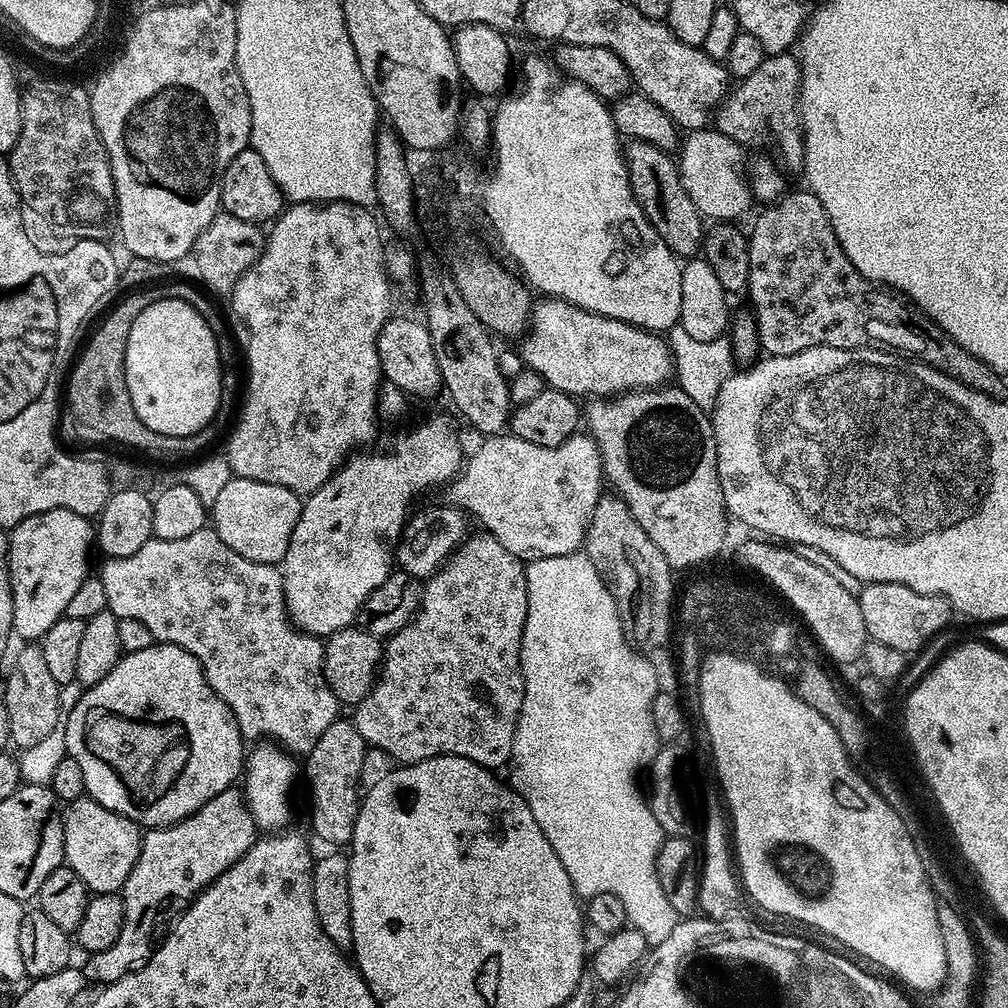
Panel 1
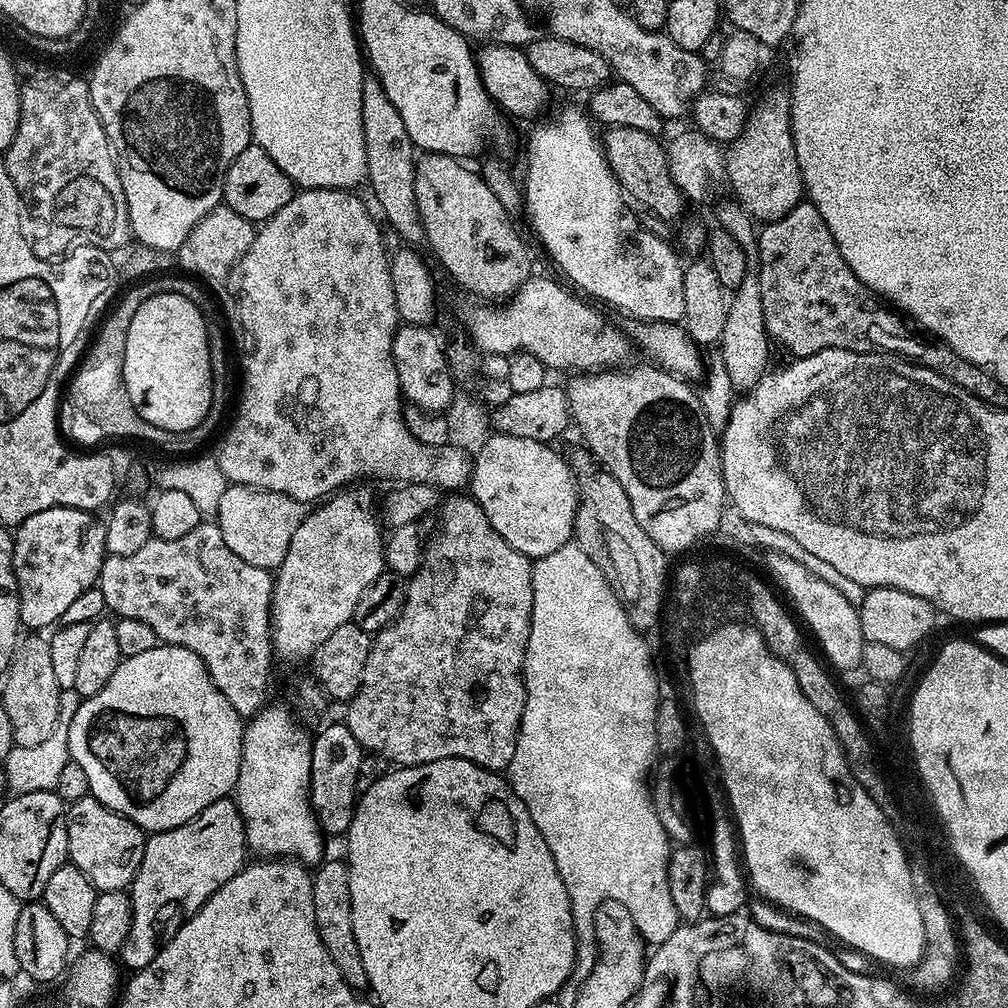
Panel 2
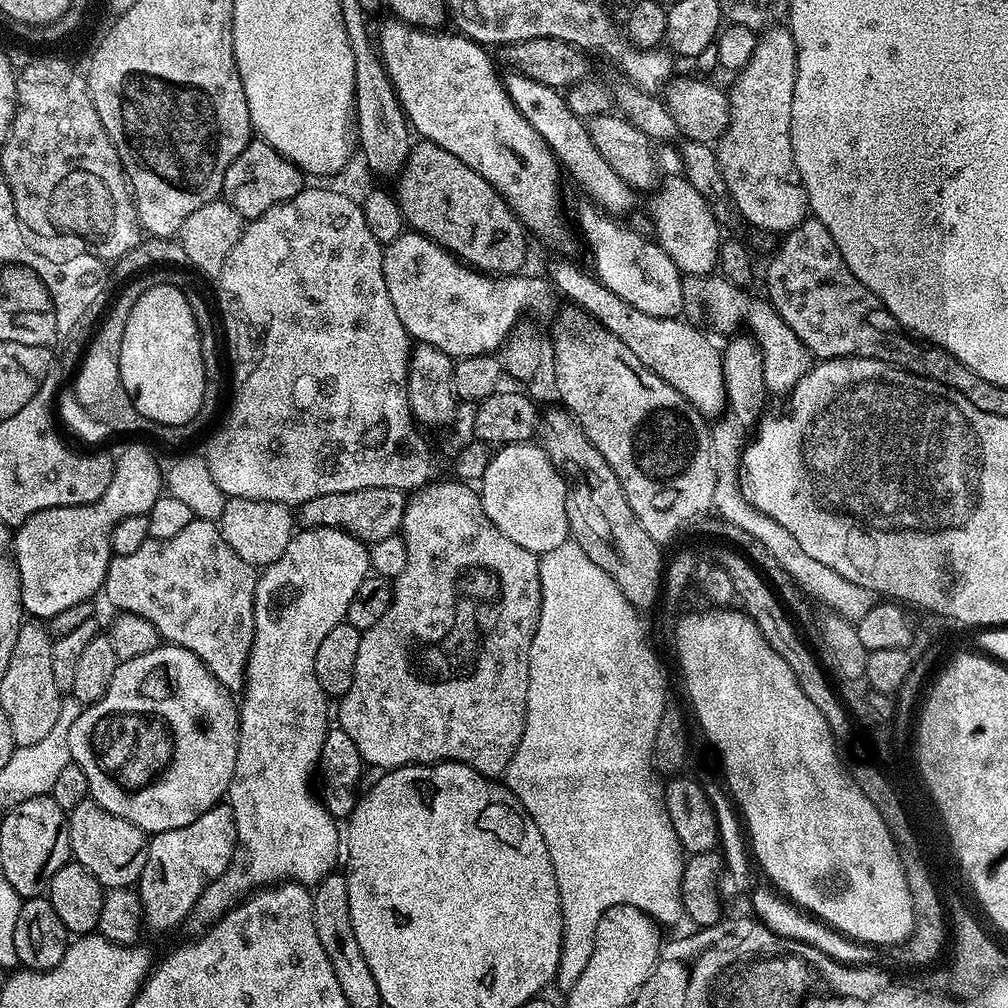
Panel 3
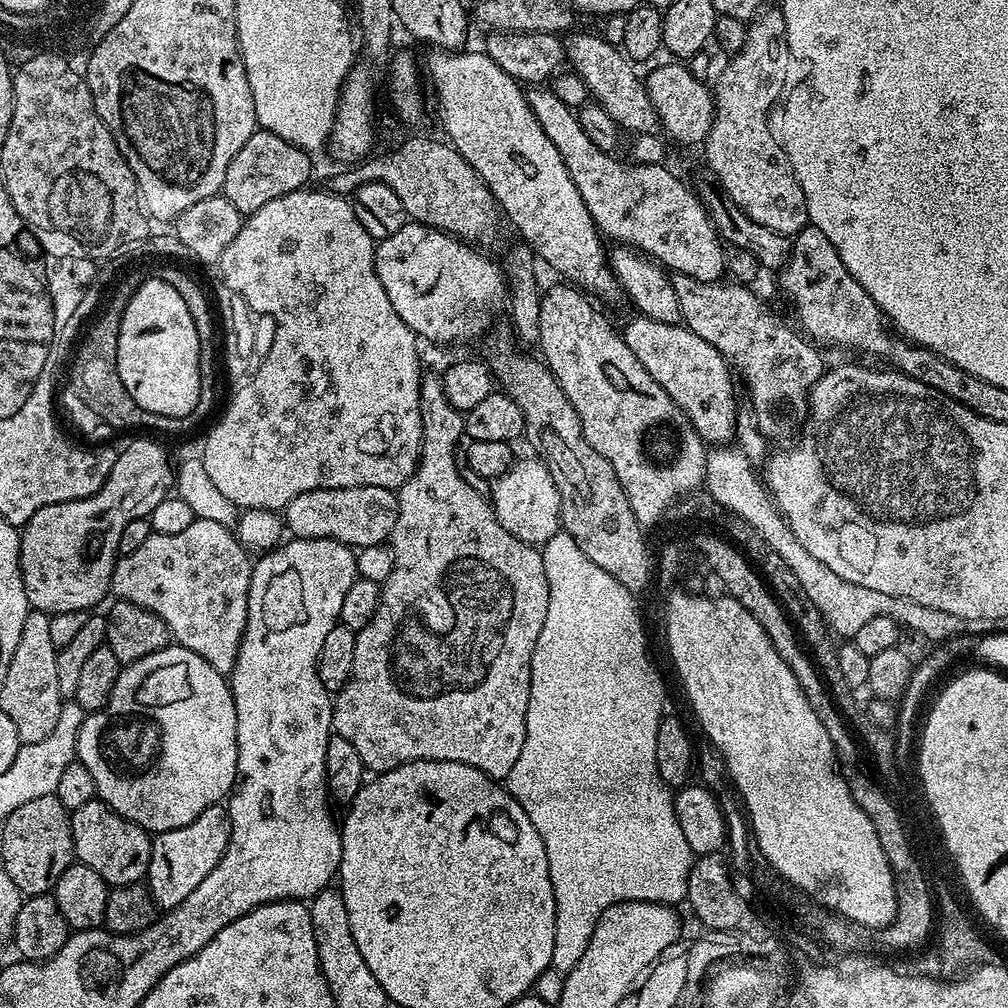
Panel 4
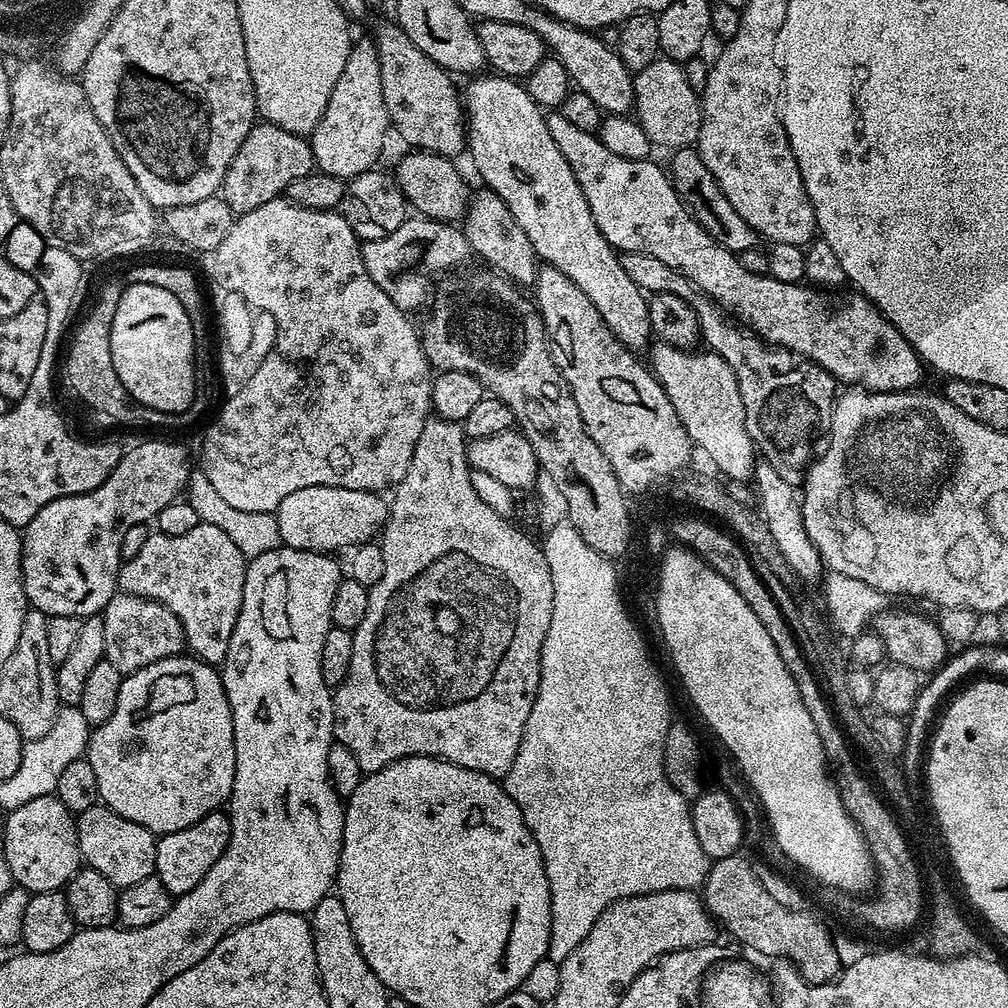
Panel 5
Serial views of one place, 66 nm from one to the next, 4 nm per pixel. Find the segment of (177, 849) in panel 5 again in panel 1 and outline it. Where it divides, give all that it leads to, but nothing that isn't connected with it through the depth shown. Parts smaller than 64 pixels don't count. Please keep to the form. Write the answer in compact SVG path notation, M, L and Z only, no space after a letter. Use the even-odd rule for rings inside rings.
M236 786L222 790L218 798L210 798L206 806L177 824L147 829L140 841L138 862L134 862L134 870L130 870L122 889L122 930L114 946L87 957L85 978L97 980L97 985L103 986L118 982L118 978L126 978L126 974L146 966L157 939L156 923L163 918L164 911L171 904L176 910L191 904L209 884L213 884L238 858L242 858L242 854L252 849L257 839L256 823L244 800L243 791Z

